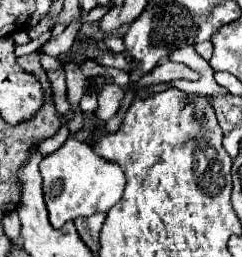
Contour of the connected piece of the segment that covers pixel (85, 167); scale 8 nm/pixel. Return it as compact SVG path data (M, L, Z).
M69 138L55 154L45 156L39 164L39 172L43 176L43 198L53 228L61 228L79 216L87 218L97 212L107 212L119 202L125 188L123 170L97 156L87 142L75 138Z

